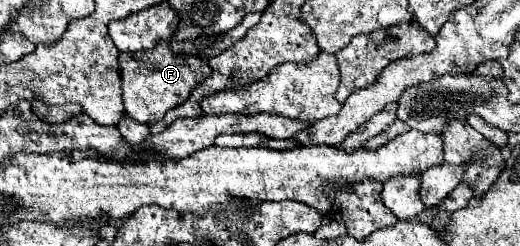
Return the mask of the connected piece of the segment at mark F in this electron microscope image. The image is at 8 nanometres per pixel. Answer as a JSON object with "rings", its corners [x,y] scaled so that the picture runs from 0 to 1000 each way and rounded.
{"rings":[[[321,159],[306,167],[306,183],[283,207],[229,215],[225,240],[233,280],[240,459],[283,508],[313,484],[313,459],[321,459],[325,443],[352,427],[352,411],[367,394],[367,362],[375,362],[375,346],[387,346],[406,305],[398,248],[390,248],[387,232],[329,215],[329,175]]]}

